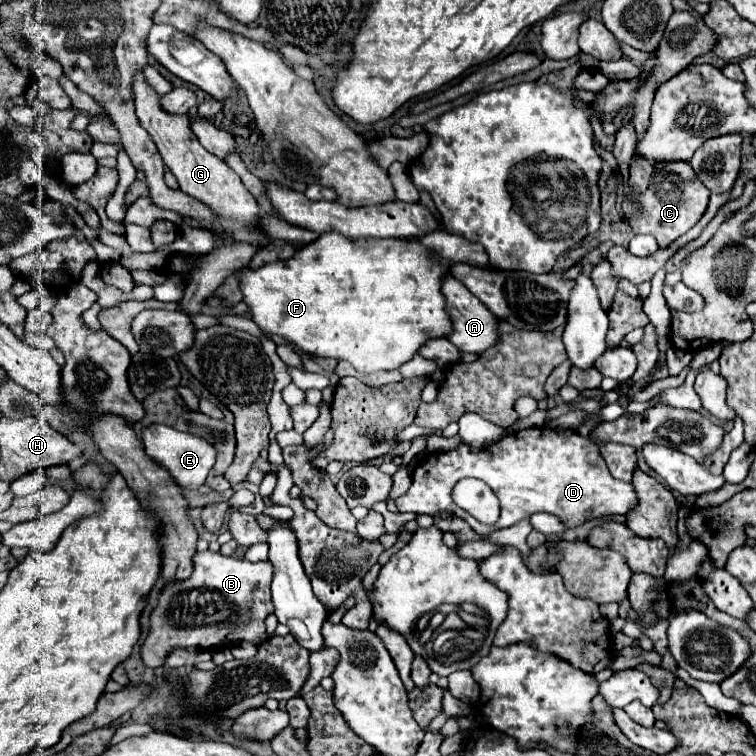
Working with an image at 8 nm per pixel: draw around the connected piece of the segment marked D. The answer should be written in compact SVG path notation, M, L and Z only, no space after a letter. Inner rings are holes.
M523 429L517 435L505 435L500 441L490 445L488 449L489 451L471 453L469 445L463 443L455 451L439 451L439 453L431 453L431 455L423 457L413 471L413 483L411 483L409 491L395 499L397 509L401 513L413 511L413 513L419 513L419 515L423 515L423 513L433 515L433 513L439 513L439 511L449 511L449 513L465 519L479 535L489 535L497 529L511 527L513 523L521 521L521 519L529 519L533 513L539 513L539 511L555 515L559 521L563 521L563 525L567 529L573 529L573 527L579 527L579 525L583 525L585 521L591 521L591 519L605 519L605 517L613 517L613 515L625 517L629 511L633 511L637 507L639 497L637 497L633 483L625 483L625 481L611 477L601 453L599 453L599 447L593 441L581 437L577 431L571 431L571 429L565 429L565 431ZM463 477L475 477L475 479L485 481L493 489L493 493L499 497L501 517L495 525L479 523L475 517L471 517L467 511L459 509L453 503L451 489Z

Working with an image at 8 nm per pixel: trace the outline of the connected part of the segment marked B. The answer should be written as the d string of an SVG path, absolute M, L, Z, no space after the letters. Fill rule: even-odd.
M211 551L195 553L193 561L195 561L193 575L185 581L175 581L165 585L165 589L159 595L159 605L151 613L151 631L141 647L141 659L149 667L161 667L173 649L187 649L187 647L211 649L233 641L249 641L253 645L261 645L269 639L265 631L265 619L267 615L273 613L273 601L269 591L273 579L273 565L269 561L251 563L247 559L225 557L221 553L211 553Z

